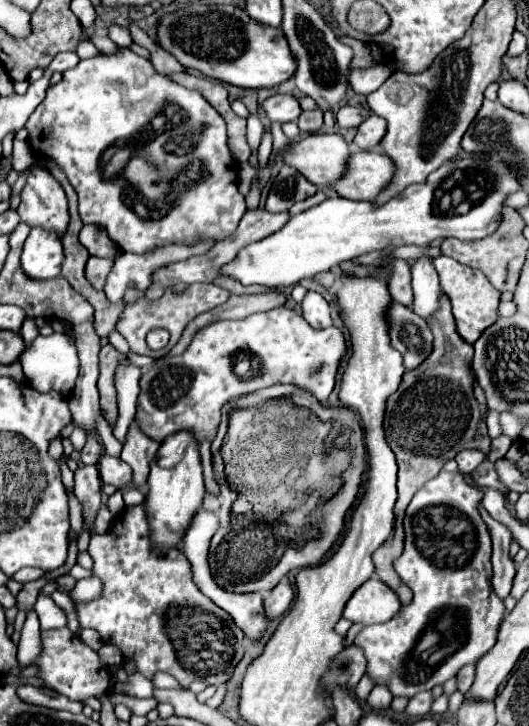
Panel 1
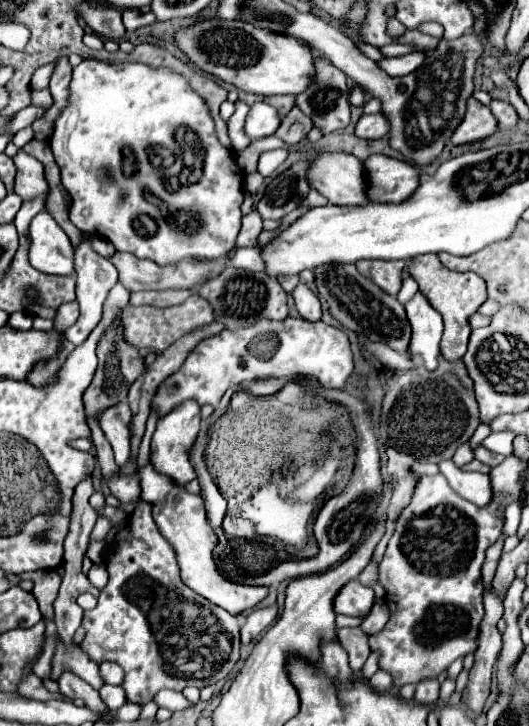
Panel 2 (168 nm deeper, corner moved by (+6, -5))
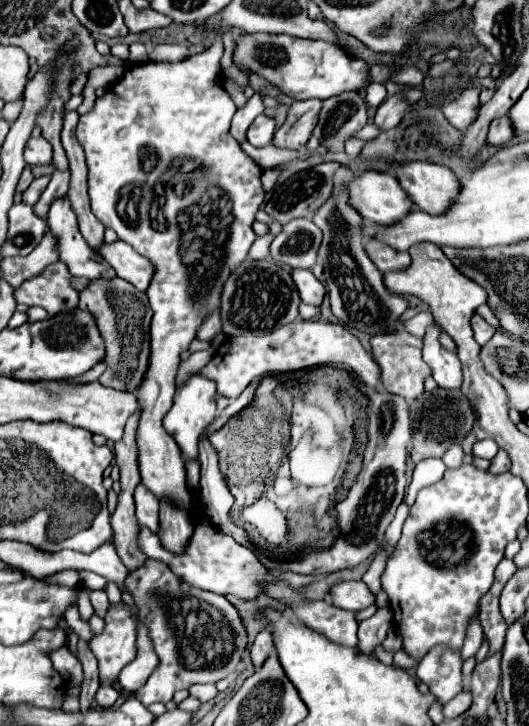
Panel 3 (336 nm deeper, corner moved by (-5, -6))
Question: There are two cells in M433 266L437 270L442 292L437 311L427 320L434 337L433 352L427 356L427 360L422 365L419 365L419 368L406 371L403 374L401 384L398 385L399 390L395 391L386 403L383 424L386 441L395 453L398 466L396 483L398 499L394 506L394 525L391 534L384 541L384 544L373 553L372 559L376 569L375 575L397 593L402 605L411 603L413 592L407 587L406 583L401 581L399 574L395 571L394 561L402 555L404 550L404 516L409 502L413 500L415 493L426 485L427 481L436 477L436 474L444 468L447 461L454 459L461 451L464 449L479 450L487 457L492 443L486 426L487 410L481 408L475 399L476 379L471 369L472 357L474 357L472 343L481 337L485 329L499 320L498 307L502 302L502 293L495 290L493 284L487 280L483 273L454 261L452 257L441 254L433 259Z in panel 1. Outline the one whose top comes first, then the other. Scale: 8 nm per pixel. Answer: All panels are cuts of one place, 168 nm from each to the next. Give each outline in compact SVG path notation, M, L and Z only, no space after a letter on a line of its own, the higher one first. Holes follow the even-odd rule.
M440 255L433 259L433 266L437 270L441 292L448 295L452 305L452 313L457 324L457 331L469 344L475 343L483 331L499 320L498 307L501 304L502 293L495 290L487 277L476 269L454 261L452 257Z
M440 295L439 307L427 322L434 337L433 352L419 368L403 374L399 390L386 403L383 424L386 441L395 453L398 466L398 499L394 506L391 534L373 553L372 559L375 575L397 593L402 605L411 603L413 592L401 581L394 561L404 550L404 516L409 502L427 481L436 477L447 461L461 451L479 450L487 457L492 443L486 426L487 410L481 408L475 399L476 379L471 369L474 347L458 333L448 295Z

